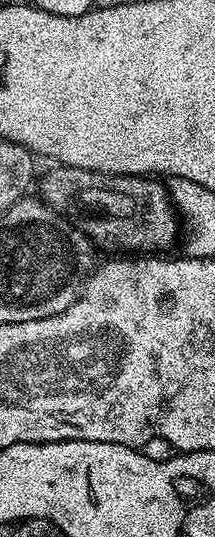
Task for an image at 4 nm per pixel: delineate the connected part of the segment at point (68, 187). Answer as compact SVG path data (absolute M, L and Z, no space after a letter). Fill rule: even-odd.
M52 165L52 168L39 176L39 198L48 206L71 221L82 233L92 232L92 223L100 221L114 221L114 233L118 246L115 248L120 253L164 253L172 242L177 242L182 231L182 223L178 218L178 212L172 205L172 199L168 195L167 186L159 178L145 177L142 175L111 175L110 173L98 173L90 169L78 169L63 165Z

